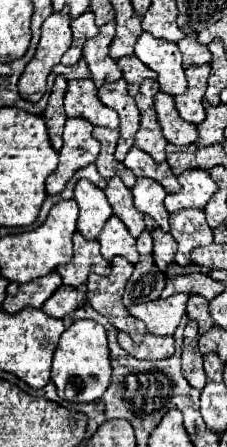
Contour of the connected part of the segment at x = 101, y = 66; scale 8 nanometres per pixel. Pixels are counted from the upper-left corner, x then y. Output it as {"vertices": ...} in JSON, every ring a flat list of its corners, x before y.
{"vertices":[[114,20,106,22,100,28,98,36,84,46,84,60,92,72,96,88,100,88,104,82,116,82,122,78,122,70,118,68,116,60,112,60,108,54,108,46,114,40,114,24]]}

